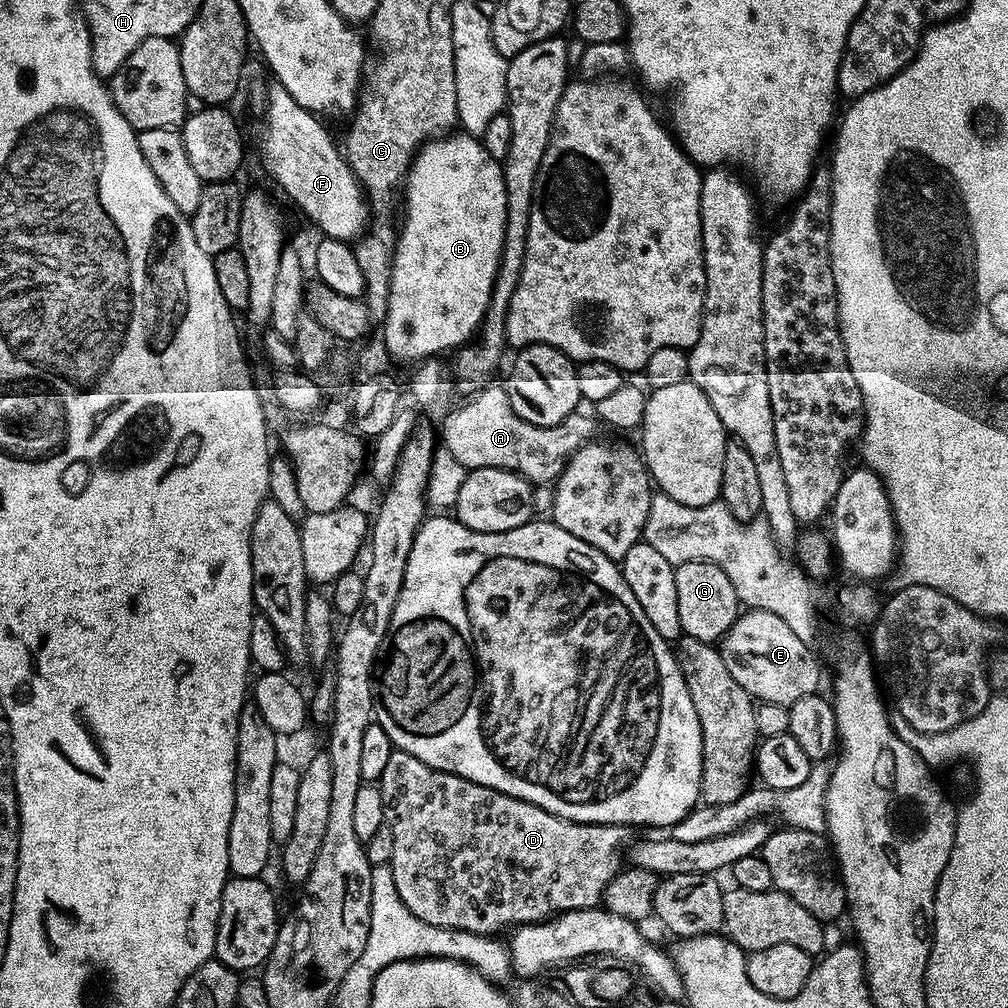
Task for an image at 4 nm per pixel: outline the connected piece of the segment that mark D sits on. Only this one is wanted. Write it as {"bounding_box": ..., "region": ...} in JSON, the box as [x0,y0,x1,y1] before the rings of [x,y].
{"bounding_box":[378,751,634,936],"region":[[[392,751],[390,762],[380,775],[378,787],[382,794],[384,822],[390,826],[390,830],[394,834],[394,854],[390,867],[394,874],[394,886],[398,886],[398,898],[402,898],[402,902],[406,902],[406,910],[410,910],[410,914],[414,914],[414,918],[422,918],[422,922],[430,922],[430,926],[470,930],[474,934],[496,936],[507,924],[512,924],[511,926],[537,924],[539,920],[559,916],[561,912],[577,912],[595,908],[603,901],[606,886],[621,872],[622,865],[626,860],[626,849],[634,840],[631,827],[622,824],[579,824],[573,820],[555,816],[530,802],[519,800],[510,794],[502,794],[490,786],[470,782],[453,772],[443,772],[432,768],[426,762],[414,758],[414,754],[409,752]]]}

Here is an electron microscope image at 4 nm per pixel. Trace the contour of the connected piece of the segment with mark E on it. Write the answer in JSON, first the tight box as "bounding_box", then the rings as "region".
{"bounding_box":[718,608,820,705],"region":[[[749,608],[741,611],[734,626],[718,644],[722,662],[734,674],[738,686],[746,690],[756,702],[778,702],[790,705],[806,694],[816,692],[820,684],[820,664],[809,644],[802,642],[778,614]]]}

